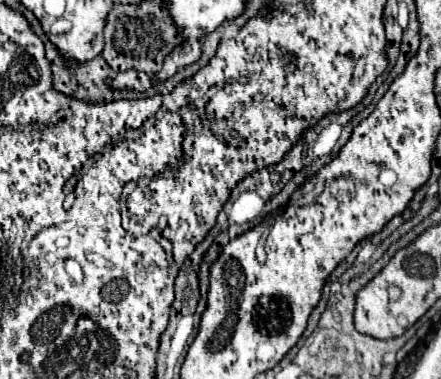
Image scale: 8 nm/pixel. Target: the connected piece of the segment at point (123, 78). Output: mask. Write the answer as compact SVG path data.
M126 70L126 72L120 72L120 74L116 74L116 76L110 78L110 86L112 88L118 88L118 90L132 88L132 90L144 92L152 84L154 84L152 78L148 78L144 72L136 72L136 70Z

